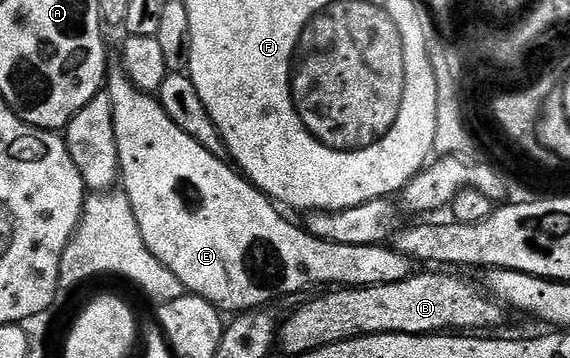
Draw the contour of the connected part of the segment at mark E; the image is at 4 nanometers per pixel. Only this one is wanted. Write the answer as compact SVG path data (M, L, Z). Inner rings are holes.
M122 71L112 72L105 82L105 91L113 103L113 127L117 135L117 155L119 156L119 175L121 178L121 192L127 196L133 207L133 215L137 219L137 227L141 227L141 239L145 239L145 247L153 251L153 255L177 279L181 279L184 290L194 293L197 297L203 297L209 303L227 315L238 315L248 311L258 310L260 307L267 307L274 297L287 297L290 293L299 293L310 285L327 285L323 287L358 287L360 285L380 285L381 283L397 283L401 279L410 277L413 272L413 261L411 258L398 253L390 244L375 244L367 246L350 246L346 243L335 243L326 241L323 238L314 237L305 228L294 225L287 217L282 217L280 206L272 198L260 191L257 186L251 184L242 173L236 171L224 158L215 157L197 139L185 135L169 115L161 107L161 103L152 94L142 92L135 88L127 74Z

